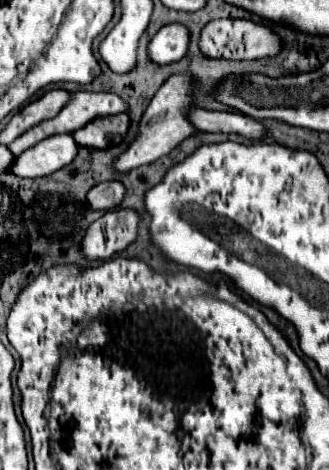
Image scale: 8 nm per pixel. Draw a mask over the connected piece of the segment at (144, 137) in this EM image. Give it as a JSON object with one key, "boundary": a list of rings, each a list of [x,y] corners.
{"boundary":[[[171,75],[163,83],[163,87],[157,91],[157,95],[151,99],[147,111],[143,113],[135,139],[129,143],[127,151],[111,163],[113,173],[129,173],[131,169],[135,169],[139,165],[153,163],[155,159],[167,155],[173,147],[177,147],[185,137],[195,133],[195,127],[185,117],[185,109],[191,107],[191,97],[187,97],[189,91],[191,91],[191,81],[187,75]]]}

